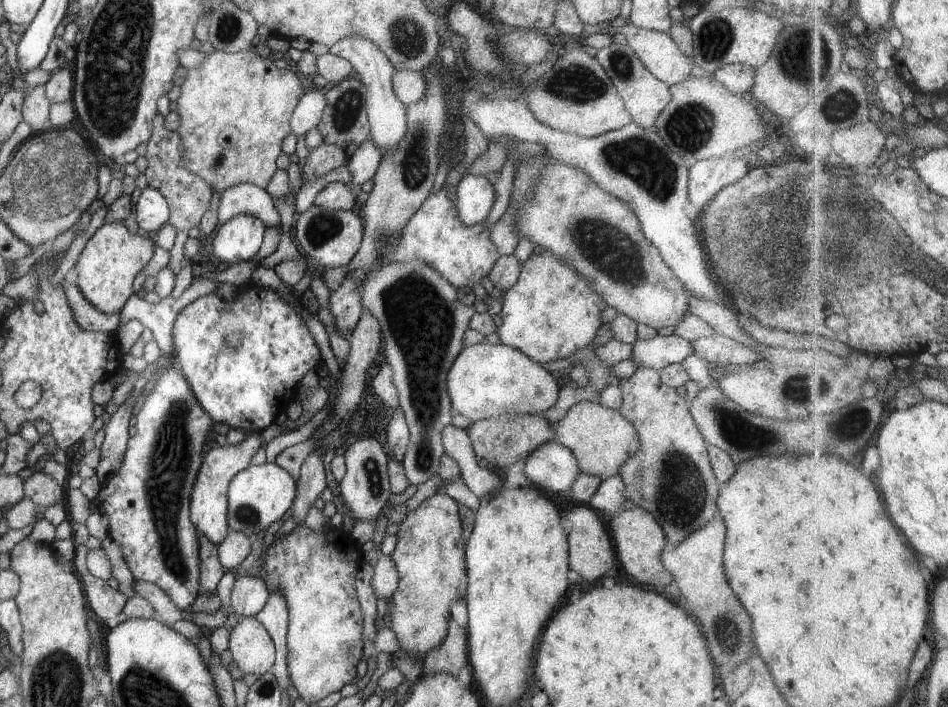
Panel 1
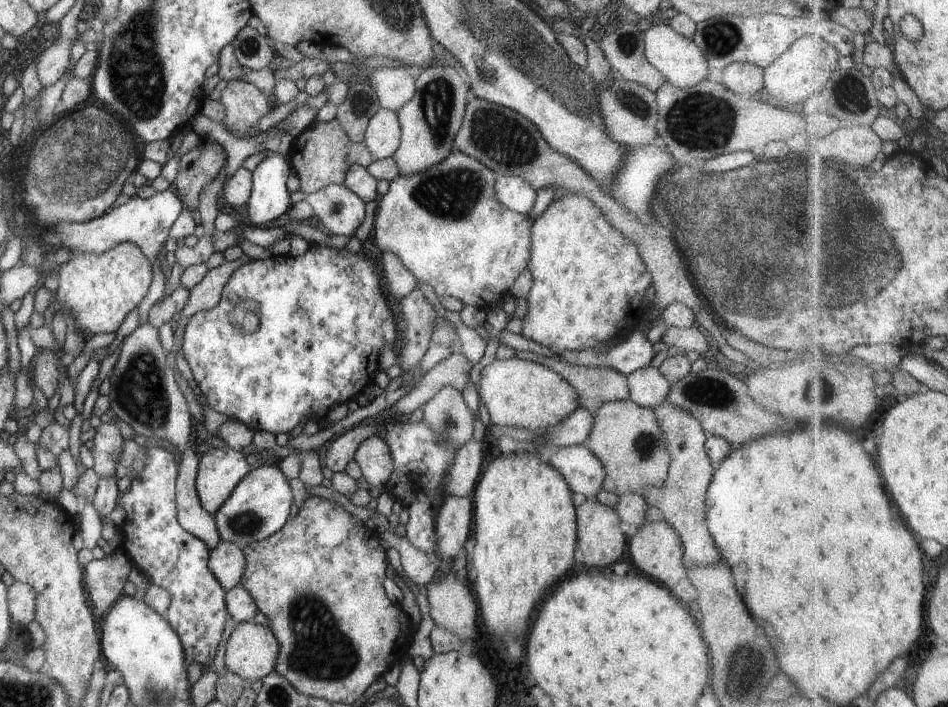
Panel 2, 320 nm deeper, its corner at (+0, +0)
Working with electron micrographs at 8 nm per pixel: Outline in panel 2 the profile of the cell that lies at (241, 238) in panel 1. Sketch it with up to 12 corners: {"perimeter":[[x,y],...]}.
{"perimeter":[[287,155],[267,156],[251,172],[249,226],[291,207]]}

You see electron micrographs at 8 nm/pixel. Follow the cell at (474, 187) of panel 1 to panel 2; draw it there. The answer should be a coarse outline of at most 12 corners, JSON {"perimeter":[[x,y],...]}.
{"perimeter":[[521,178],[493,182],[501,208],[526,214],[536,192]]}

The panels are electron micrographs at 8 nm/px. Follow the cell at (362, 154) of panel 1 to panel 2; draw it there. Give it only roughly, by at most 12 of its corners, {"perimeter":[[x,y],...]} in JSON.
{"perimeter":[[396,112],[371,116],[363,144],[374,160],[400,142]]}

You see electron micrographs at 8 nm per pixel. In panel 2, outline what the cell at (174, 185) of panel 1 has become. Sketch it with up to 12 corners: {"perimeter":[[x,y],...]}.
{"perimeter":[[207,134],[179,158],[170,184],[194,213],[199,194],[226,163]]}

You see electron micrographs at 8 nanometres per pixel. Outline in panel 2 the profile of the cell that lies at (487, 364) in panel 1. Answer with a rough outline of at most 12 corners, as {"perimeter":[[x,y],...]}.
{"perimeter":[[516,357],[479,371],[490,425],[533,432],[579,407],[562,376]]}

